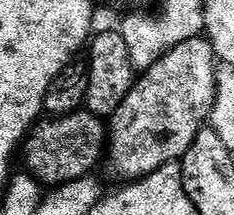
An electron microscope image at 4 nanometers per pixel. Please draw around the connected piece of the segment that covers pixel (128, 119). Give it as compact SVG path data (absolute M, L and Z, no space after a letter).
M204 37L184 39L175 43L162 55L157 55L144 72L139 72L132 87L122 97L118 109L110 116L110 130L106 135L106 159L125 180L139 179L141 175L150 173L161 167L163 163L179 160L186 153L190 141L205 126L208 114L212 111L212 102L216 96L216 73L212 45Z

